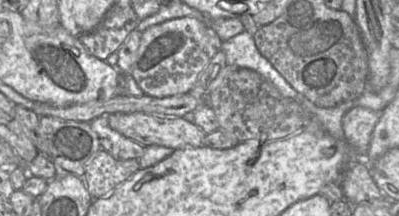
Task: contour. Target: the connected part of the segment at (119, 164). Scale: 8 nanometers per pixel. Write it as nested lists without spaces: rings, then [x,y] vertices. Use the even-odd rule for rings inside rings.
[[[100,149],[87,163],[82,178],[94,200],[110,194],[139,169],[138,159],[118,160]]]

